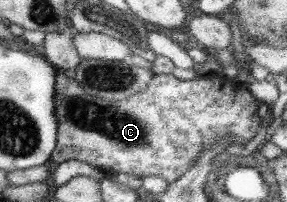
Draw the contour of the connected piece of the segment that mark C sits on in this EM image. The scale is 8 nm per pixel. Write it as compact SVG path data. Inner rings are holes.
M63 71L55 77L55 116L58 133L55 151L50 161L57 165L75 159L104 168L112 175L126 173L141 179L156 175L167 184L178 181L210 148L215 148L224 136L232 136L231 145L247 144L255 137L262 119L258 115L259 100L248 90L239 86L223 73L197 74L193 79L179 79L169 74L154 74L147 88L122 100L110 100L89 95L81 84Z

